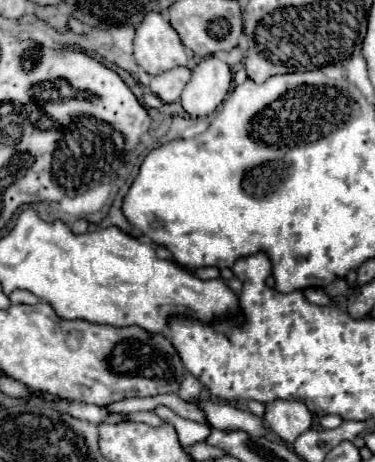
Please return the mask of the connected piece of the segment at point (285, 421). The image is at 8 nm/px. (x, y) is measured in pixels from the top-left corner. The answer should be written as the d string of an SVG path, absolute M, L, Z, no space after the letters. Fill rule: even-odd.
M271 401L265 405L265 423L285 441L293 443L301 433L311 427L311 413L301 401Z

